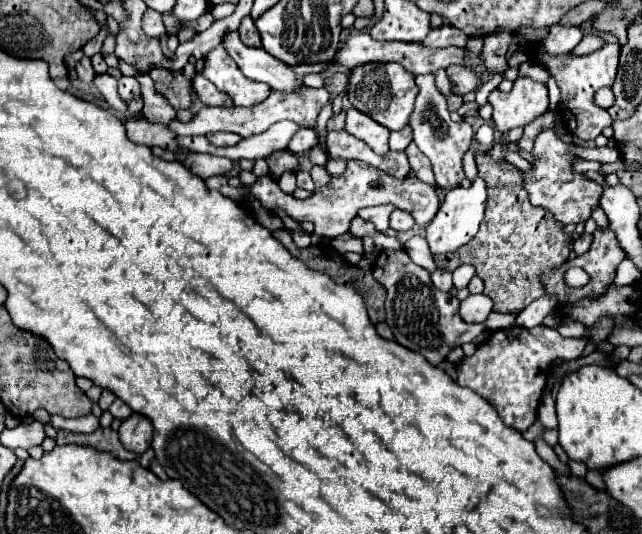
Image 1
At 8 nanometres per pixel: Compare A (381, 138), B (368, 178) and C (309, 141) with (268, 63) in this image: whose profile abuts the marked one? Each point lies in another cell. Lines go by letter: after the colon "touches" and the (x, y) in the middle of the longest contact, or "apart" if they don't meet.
A: apart
B: apart
C: apart

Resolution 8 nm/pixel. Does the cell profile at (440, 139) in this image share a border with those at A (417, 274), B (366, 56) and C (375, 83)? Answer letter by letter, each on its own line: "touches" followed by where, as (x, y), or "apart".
A: apart
B: touches (425, 73)
C: touches (414, 99)

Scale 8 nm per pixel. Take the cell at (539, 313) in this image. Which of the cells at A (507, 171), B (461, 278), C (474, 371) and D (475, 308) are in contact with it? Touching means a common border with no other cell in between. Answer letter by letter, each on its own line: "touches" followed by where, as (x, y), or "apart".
A: touches (532, 301)
B: apart
C: touches (528, 328)
D: apart

